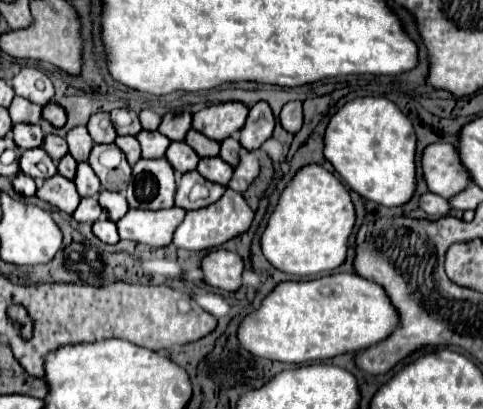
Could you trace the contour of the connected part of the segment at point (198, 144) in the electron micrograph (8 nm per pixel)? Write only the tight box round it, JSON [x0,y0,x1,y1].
[185,129,219,157]

